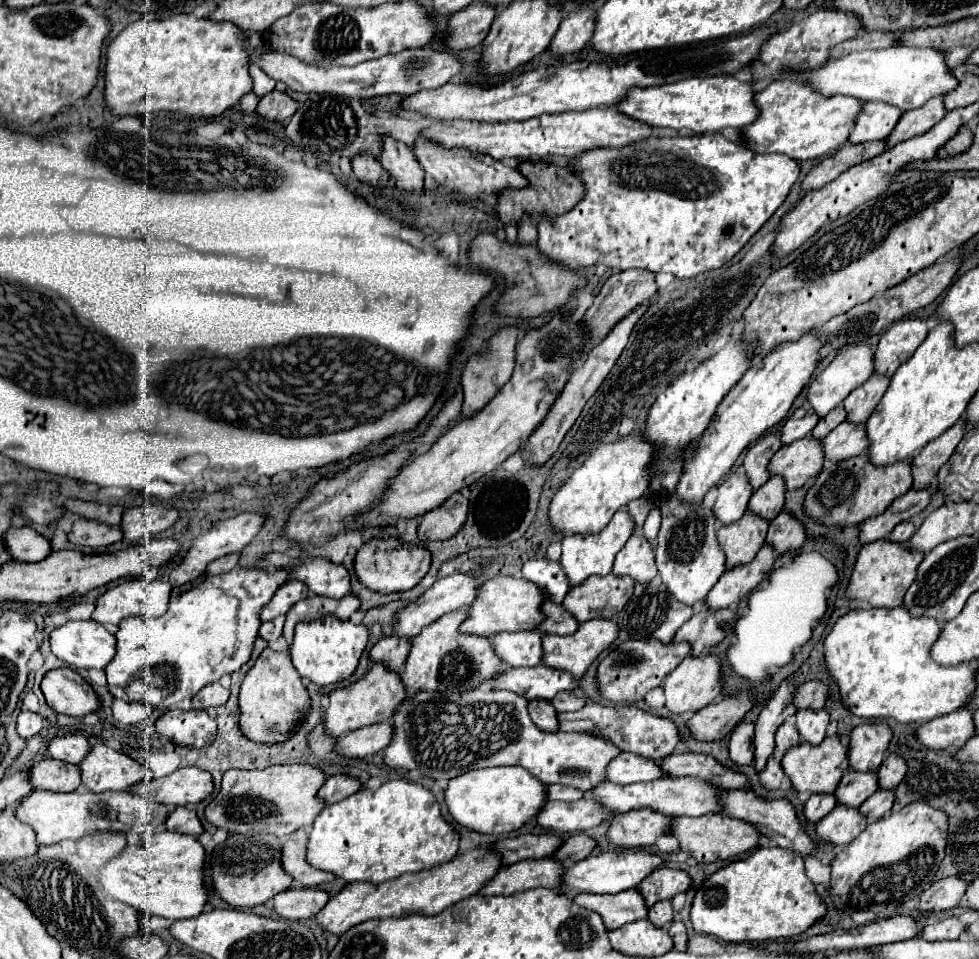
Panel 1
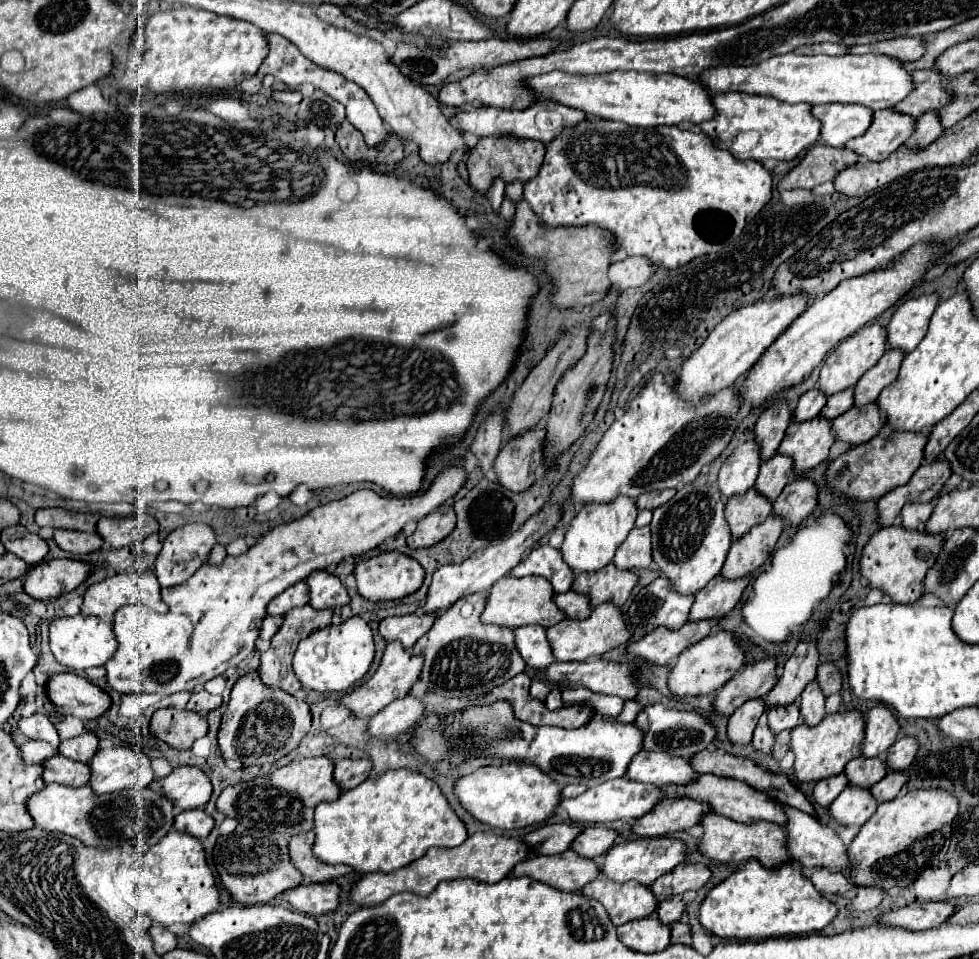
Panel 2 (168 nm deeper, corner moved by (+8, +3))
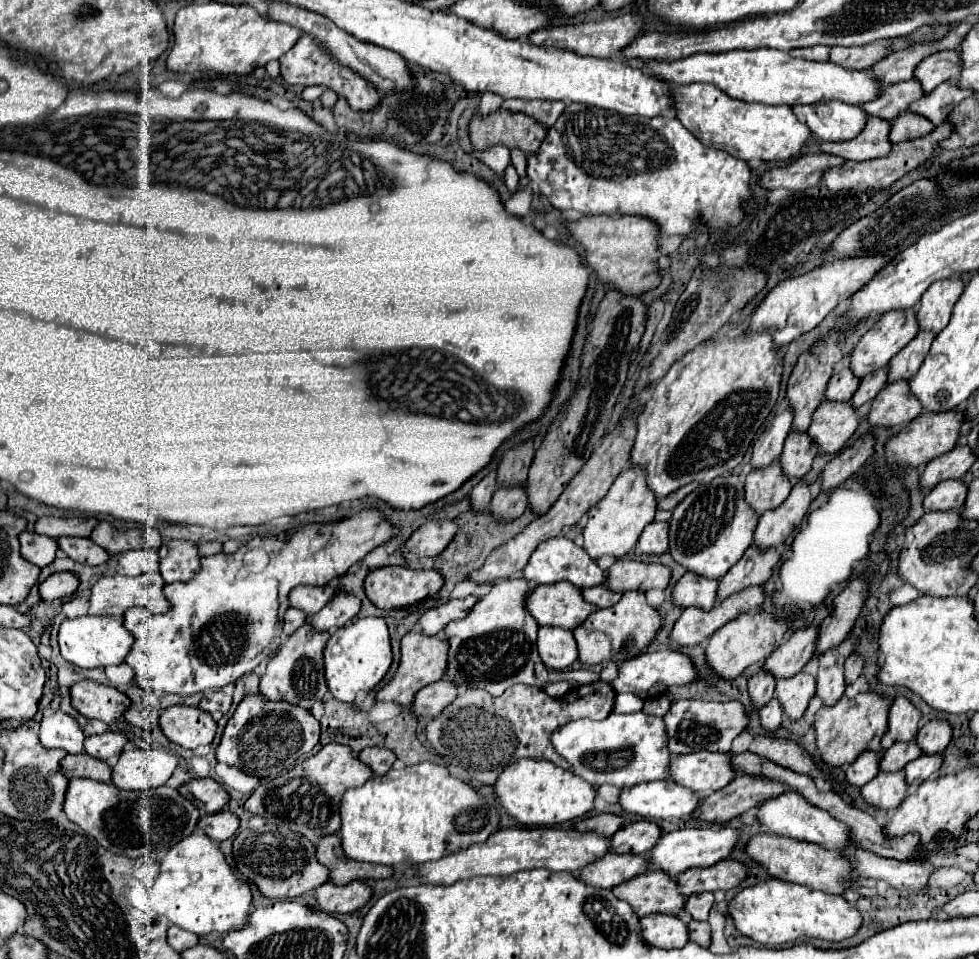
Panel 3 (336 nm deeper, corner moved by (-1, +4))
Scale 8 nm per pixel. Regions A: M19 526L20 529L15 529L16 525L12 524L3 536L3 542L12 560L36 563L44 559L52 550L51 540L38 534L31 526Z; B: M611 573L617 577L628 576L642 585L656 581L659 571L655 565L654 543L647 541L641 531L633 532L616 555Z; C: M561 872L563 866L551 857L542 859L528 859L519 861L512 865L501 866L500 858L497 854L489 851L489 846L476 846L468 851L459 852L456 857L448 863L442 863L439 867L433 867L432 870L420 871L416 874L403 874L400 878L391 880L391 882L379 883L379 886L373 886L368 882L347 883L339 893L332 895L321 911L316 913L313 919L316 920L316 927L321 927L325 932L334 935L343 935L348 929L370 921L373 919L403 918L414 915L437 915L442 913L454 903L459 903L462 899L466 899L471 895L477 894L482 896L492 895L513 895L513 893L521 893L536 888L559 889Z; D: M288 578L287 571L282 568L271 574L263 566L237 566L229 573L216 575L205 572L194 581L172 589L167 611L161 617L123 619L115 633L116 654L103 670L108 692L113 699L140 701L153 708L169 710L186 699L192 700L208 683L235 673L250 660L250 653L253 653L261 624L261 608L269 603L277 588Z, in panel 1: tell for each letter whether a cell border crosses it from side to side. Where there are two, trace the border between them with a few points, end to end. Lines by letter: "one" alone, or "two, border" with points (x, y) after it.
A: one
B: one
C: two, border (500, 865), (477, 891), (477, 894)
D: one

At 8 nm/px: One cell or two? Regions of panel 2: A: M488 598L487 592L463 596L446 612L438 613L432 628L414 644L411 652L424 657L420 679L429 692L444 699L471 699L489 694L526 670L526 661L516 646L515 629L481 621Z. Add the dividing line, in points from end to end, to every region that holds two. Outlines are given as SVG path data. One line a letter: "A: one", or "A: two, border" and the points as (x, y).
A: one

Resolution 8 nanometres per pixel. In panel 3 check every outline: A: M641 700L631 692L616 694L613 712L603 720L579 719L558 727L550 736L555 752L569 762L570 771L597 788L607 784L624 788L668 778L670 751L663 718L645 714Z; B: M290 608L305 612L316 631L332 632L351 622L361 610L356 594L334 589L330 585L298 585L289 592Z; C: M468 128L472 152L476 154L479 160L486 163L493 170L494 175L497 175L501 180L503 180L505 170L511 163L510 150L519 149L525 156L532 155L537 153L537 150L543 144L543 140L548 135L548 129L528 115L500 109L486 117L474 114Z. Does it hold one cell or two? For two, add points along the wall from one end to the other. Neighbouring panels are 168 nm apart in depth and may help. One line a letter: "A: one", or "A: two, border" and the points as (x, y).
A: two, border (641, 710), (630, 713), (613, 712)
B: two, border (339, 589), (324, 605), (308, 618)
C: two, border (509, 150), (505, 146), (497, 144), (475, 153)

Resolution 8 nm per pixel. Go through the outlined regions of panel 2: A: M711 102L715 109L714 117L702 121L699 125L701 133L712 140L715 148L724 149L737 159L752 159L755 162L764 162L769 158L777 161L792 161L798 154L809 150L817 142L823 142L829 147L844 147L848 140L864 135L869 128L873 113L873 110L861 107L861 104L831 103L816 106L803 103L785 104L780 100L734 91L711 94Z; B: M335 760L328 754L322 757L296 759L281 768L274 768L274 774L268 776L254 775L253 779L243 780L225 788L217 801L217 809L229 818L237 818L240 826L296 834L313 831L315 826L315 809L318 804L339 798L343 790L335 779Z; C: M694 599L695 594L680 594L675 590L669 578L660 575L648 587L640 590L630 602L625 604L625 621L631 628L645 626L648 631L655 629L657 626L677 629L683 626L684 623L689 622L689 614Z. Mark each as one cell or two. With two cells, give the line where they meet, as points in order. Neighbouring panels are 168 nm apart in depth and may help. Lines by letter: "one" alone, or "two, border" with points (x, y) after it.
A: two, border (812, 106), (808, 112), (820, 124), (820, 141)
B: one
C: one

